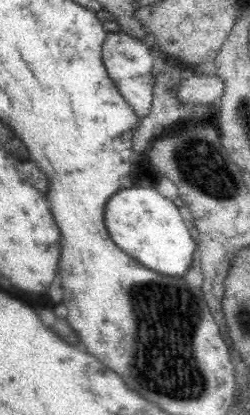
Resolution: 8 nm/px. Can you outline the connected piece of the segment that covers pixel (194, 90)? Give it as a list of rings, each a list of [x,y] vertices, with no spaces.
[[[188,73],[181,82],[178,94],[184,106],[193,103],[210,103],[221,98],[225,92],[225,81],[217,74],[211,76],[194,76]]]

